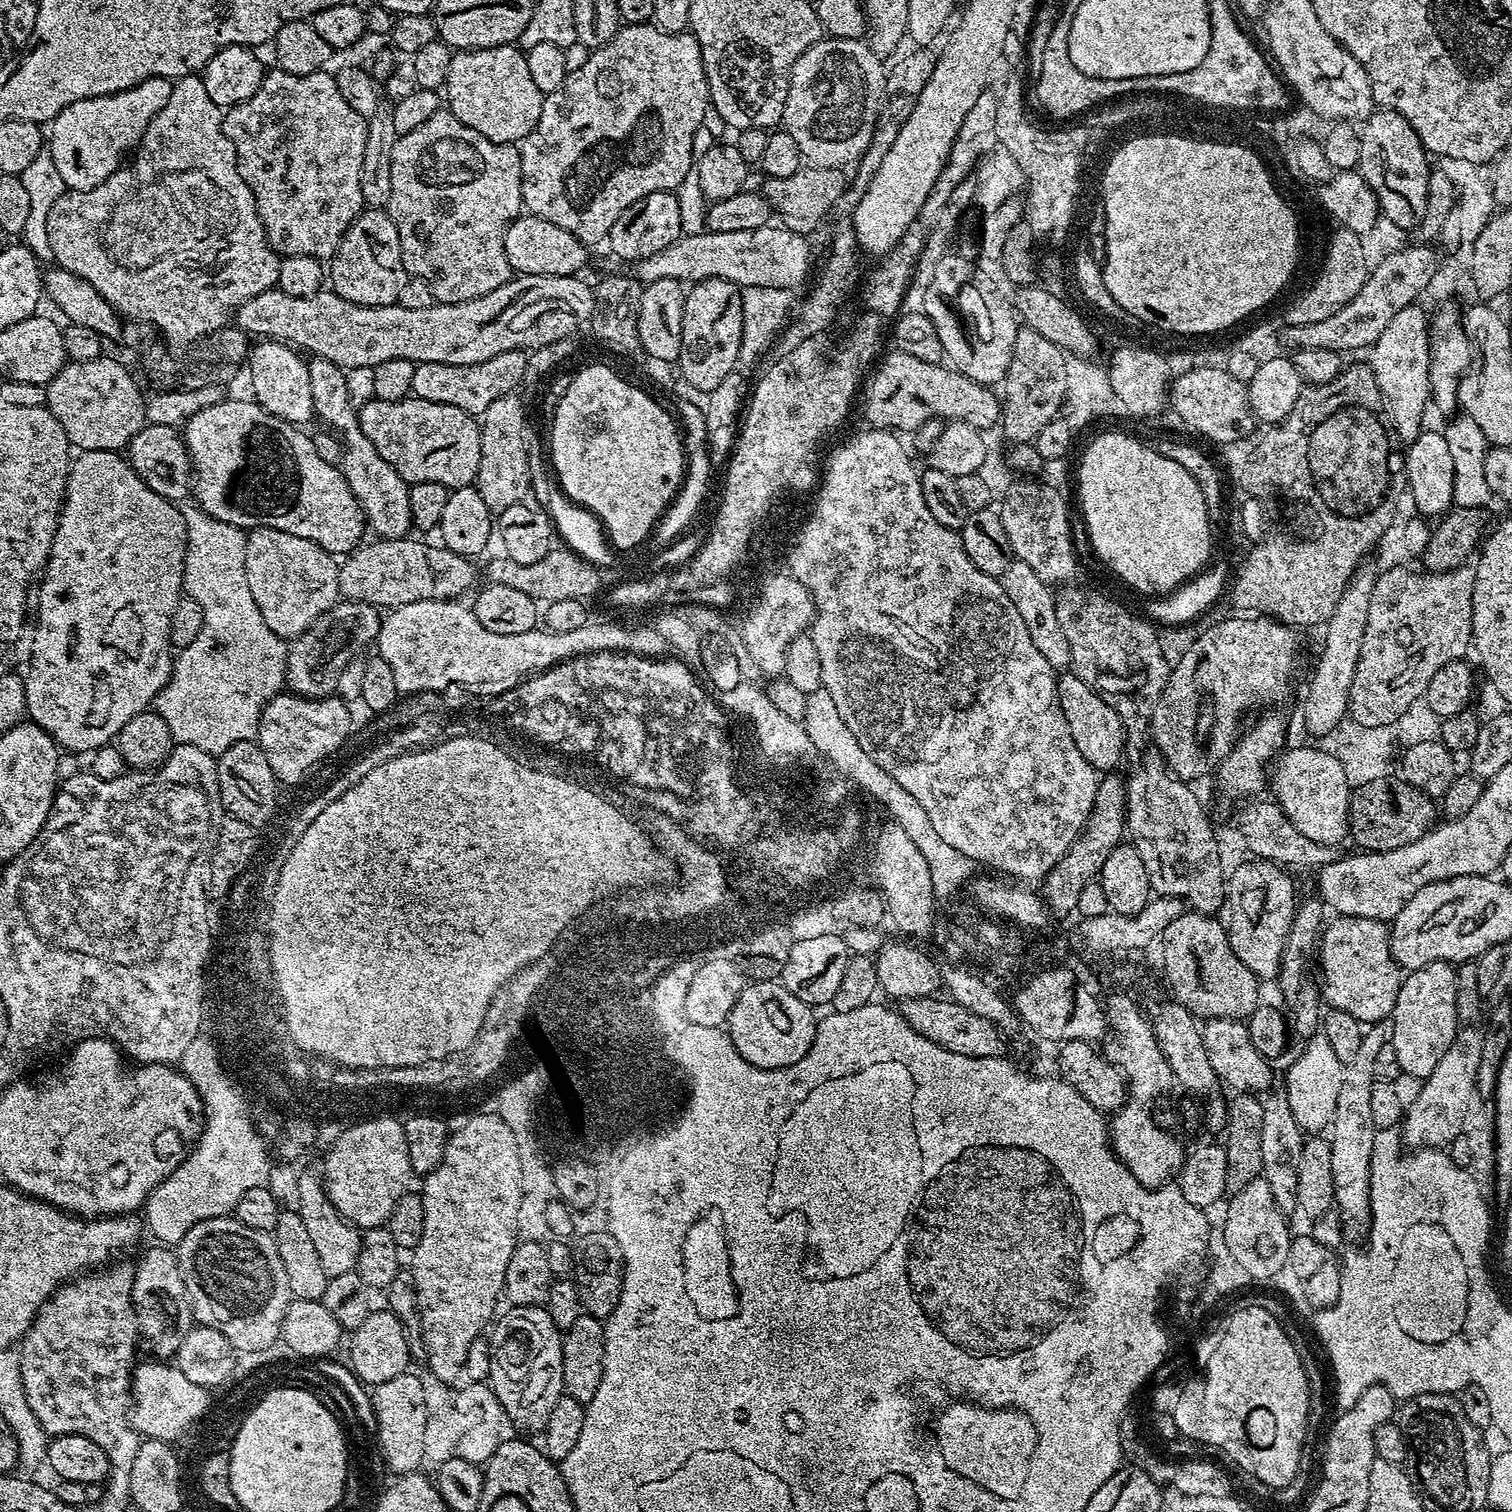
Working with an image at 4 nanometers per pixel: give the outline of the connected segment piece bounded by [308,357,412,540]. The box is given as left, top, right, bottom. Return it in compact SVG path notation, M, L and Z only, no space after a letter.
M313 357L308 363L310 370L311 397L314 398L313 413L319 417L326 415L341 432L344 454L340 463L343 476L356 495L364 511L369 529L376 532L377 537L385 540L405 539L408 528L412 526L412 510L410 508L410 486L400 474L375 449L370 438L360 428L359 413L349 398L346 390L345 369L328 359Z

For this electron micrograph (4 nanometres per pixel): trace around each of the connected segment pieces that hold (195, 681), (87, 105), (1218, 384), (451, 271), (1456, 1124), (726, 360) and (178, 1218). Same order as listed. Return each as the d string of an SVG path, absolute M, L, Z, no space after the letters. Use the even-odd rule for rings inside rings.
M188 503L182 508L188 527L183 591L187 599L196 600L198 606L202 606L204 625L202 634L198 634L198 638L194 638L190 646L179 649L172 665L172 676L168 679L168 685L156 697L154 708L164 719L166 726L170 726L170 734L176 744L198 746L198 750L219 754L234 746L234 742L257 739L260 719L268 701L281 695L285 687L288 644L284 638L270 630L250 594L246 580L248 538L245 529L218 522L218 518L210 518L210 514L203 512L199 504Z
M155 76L121 92L82 98L63 108L50 122L52 133L49 131L46 136L46 152L54 158L58 178L62 178L65 189L85 192L106 182L110 174L117 172L129 153L139 145L154 114L166 106L172 85L173 81L165 76Z
M1195 366L1173 380L1170 389L1170 408L1176 411L1177 421L1195 424L1206 436L1217 438L1217 445L1232 442L1242 434L1253 435L1258 421L1252 414L1245 381L1234 378L1224 366Z
M441 110L434 113L431 118L426 118L422 126L414 126L406 134L402 134L394 142L394 154L390 157L390 202L387 213L391 216L394 226L398 226L398 238L402 246L402 262L406 266L409 277L425 280L432 287L432 292L441 304L453 304L454 302L466 302L474 298L482 298L482 294L490 294L490 290L498 290L507 280L513 279L514 273L510 262L506 258L504 249L504 235L514 220L522 215L524 199L522 198L522 158L516 144L499 144L490 142L490 138L482 138L478 130L470 130L453 112Z
M1477 1025L1461 1027L1441 1061L1423 1084L1418 1094L1407 1103L1400 1126L1403 1143L1411 1149L1446 1148L1463 1135L1464 1118L1476 1100L1476 1082L1480 1058L1482 1058L1484 1031Z
M722 278L701 280L687 289L682 310L682 350L678 367L684 373L686 382L702 393L712 392L727 375L737 371L741 363L746 300L740 295L742 292L737 284Z
M198 1035L194 1038L194 1042L190 1042L190 1046L186 1046L186 1054L178 1061L179 1067L182 1069L184 1076L198 1090L198 1094L204 1099L204 1111L206 1113L206 1123L204 1131L200 1133L199 1141L195 1148L188 1153L188 1157L180 1163L164 1181L156 1187L148 1196L148 1202L142 1209L143 1219L146 1221L146 1228L157 1236L159 1243L164 1246L179 1245L180 1240L188 1233L191 1228L198 1222L209 1220L215 1216L227 1216L235 1209L236 1203L243 1196L246 1196L250 1190L265 1187L264 1172L268 1172L268 1164L264 1164L264 1148L260 1148L260 1140L256 1140L256 1132L252 1132L252 1128L248 1128L248 1120L244 1120L244 1104L240 1104L240 1096L236 1096L236 1092L232 1092L232 1084L228 1084L228 1080L224 1080L224 1076L220 1076L220 1064L216 1064L216 1052L212 1052L212 1048L208 1048L208 1044L204 1044L204 1037ZM202 1152L214 1152L210 1154L212 1160L202 1160L200 1154ZM220 1162L228 1162L226 1168L230 1166L230 1162L234 1164L236 1172L242 1170L242 1178L244 1180L204 1180L204 1166L220 1166Z

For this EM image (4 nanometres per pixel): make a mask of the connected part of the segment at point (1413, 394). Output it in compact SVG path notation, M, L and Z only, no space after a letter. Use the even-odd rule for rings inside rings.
M1419 303L1406 306L1398 311L1386 325L1386 330L1370 348L1372 360L1370 367L1380 392L1380 402L1386 413L1391 431L1411 442L1419 438L1424 420L1424 411L1430 408L1430 389L1428 386L1428 326L1429 317L1424 316ZM1388 411L1388 416L1387 412ZM1396 431L1396 432L1395 432Z

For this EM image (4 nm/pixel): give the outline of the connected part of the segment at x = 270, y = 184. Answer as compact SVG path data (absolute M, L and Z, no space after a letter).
M279 70L269 71L265 75L260 89L249 100L235 104L234 107L224 112L224 133L230 138L236 151L238 174L242 174L242 182L246 182L246 186L250 186L250 190L254 194L254 202L258 206L258 214L262 218L262 226L268 238L268 245L281 257L309 256L321 262L328 262L336 255L345 230L354 223L361 212L365 211L364 199L362 198L362 153L366 150L367 129L367 119L343 100L342 93L338 91L335 75L328 70L321 70L314 74L302 74L301 76Z

